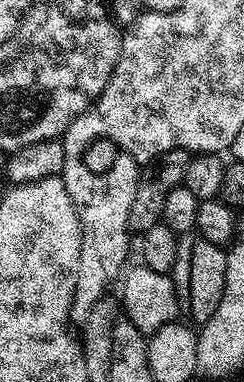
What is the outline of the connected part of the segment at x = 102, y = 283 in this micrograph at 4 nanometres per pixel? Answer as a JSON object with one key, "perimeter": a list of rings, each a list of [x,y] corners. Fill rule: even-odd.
{"perimeter":[[[122,152],[117,156],[117,160],[113,162],[113,168],[109,168],[109,172],[101,174],[89,172],[88,169],[83,168],[82,162],[68,161],[66,173],[71,174],[71,178],[68,177],[65,181],[65,192],[69,192],[69,200],[73,200],[81,224],[81,236],[83,237],[79,279],[77,280],[77,288],[71,305],[72,319],[85,319],[87,314],[94,308],[94,305],[101,301],[110,291],[107,289],[110,288],[111,282],[118,283],[120,281],[121,275],[128,265],[127,253],[131,250],[131,237],[133,237],[129,210],[133,208],[133,196],[137,196],[137,188],[141,181],[139,170],[141,170],[140,163],[135,162],[133,156]]]}

